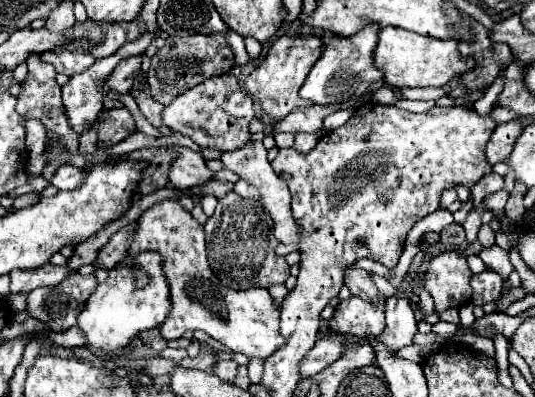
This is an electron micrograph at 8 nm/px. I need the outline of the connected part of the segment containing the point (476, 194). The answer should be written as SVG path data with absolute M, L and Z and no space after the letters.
M494 171L486 173L484 179L480 179L480 183L476 183L472 187L472 201L474 201L474 205L480 205L482 199L484 199L484 195L500 191L502 185L504 185L504 181L502 181L502 177L498 173L494 173Z

